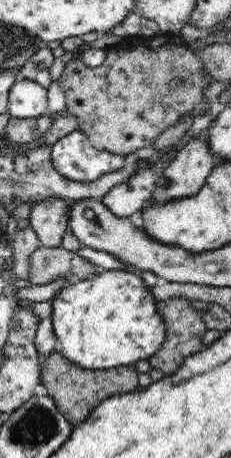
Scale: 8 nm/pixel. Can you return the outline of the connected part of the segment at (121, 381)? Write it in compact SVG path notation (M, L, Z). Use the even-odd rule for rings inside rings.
M56 350L42 362L41 384L46 388L55 407L66 417L72 426L86 421L97 403L112 396L135 392L139 390L137 372L134 366L120 366L114 369L85 370L66 361Z

